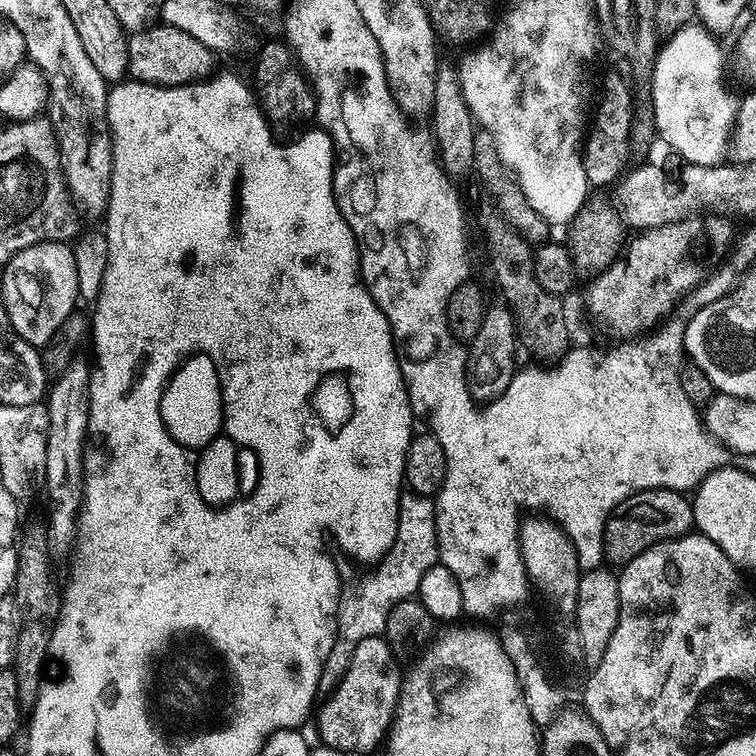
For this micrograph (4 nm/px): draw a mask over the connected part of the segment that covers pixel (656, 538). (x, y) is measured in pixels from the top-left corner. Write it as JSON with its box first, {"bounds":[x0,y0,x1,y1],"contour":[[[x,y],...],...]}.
{"bounds":[604,488,693,565],"contour":[[[658,488],[647,493],[646,498],[637,499],[632,503],[609,516],[604,527],[604,555],[609,565],[629,564],[631,560],[638,558],[638,554],[642,554],[642,550],[650,550],[650,546],[658,542],[676,540],[693,531],[692,501],[683,492]]]}

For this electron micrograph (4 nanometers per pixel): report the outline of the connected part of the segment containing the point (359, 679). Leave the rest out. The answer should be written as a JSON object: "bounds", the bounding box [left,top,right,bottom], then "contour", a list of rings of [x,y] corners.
{"bounds":[314,635,402,752],"contour":[[[383,635],[371,636],[356,644],[348,659],[348,668],[335,681],[332,693],[324,700],[314,723],[319,732],[319,743],[326,748],[353,752],[368,752],[389,735],[398,712],[402,683],[398,661],[388,648]]]}

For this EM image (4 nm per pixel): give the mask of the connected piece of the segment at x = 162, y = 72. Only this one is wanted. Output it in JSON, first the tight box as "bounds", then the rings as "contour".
{"bounds":[126,22,213,88],"contour":[[[163,22],[154,24],[145,26],[139,31],[133,31],[127,37],[128,68],[126,72],[131,79],[141,80],[147,84],[164,84],[169,88],[179,84],[194,84],[198,80],[205,79],[213,71],[212,49],[202,46],[198,38],[190,38],[186,30],[178,30]]]}

